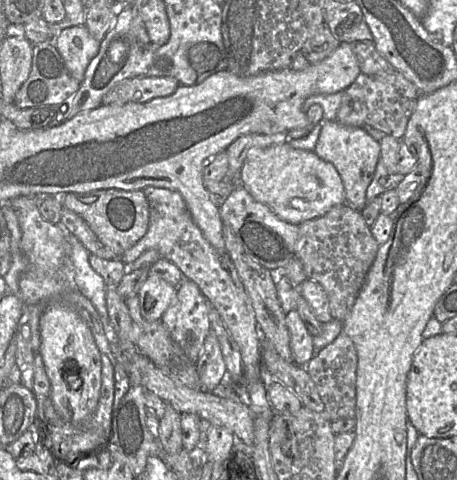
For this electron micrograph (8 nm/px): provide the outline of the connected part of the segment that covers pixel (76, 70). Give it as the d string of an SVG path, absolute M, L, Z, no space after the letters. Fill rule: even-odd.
M83 26L63 29L53 41L70 75L82 82L90 61L97 55L100 43Z

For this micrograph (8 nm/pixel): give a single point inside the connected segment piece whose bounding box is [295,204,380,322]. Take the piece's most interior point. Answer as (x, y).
(336, 250)

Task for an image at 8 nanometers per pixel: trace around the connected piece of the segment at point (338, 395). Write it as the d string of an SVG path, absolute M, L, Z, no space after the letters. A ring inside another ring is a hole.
M342 331L331 344L324 347L305 367L325 406L326 419L333 422L339 419L356 418L358 356L352 340Z

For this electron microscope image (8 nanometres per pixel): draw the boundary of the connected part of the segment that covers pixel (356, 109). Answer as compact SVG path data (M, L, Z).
M394 69L372 76L361 72L344 91L336 121L358 128L370 126L401 140L420 96L417 87Z

